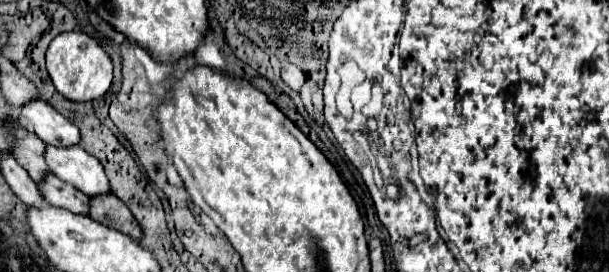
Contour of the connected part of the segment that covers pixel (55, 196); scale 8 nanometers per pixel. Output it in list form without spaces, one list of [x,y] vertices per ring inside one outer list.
[[[46,173],[46,177],[42,177],[38,189],[44,201],[50,205],[70,209],[72,213],[88,213],[88,197],[82,191],[74,189],[74,185],[68,185],[54,177],[52,173]]]

